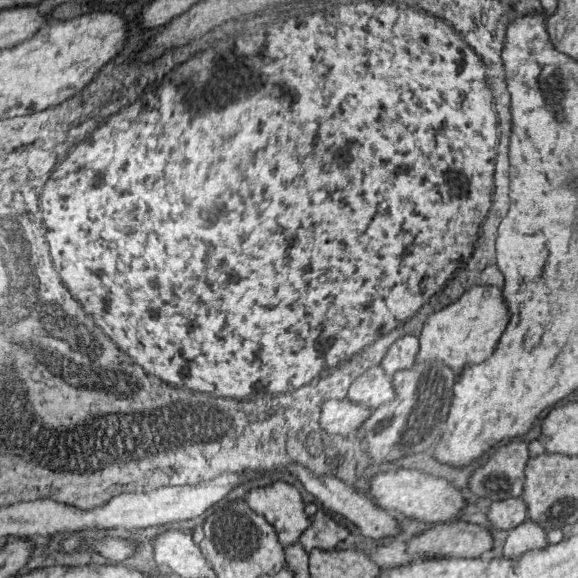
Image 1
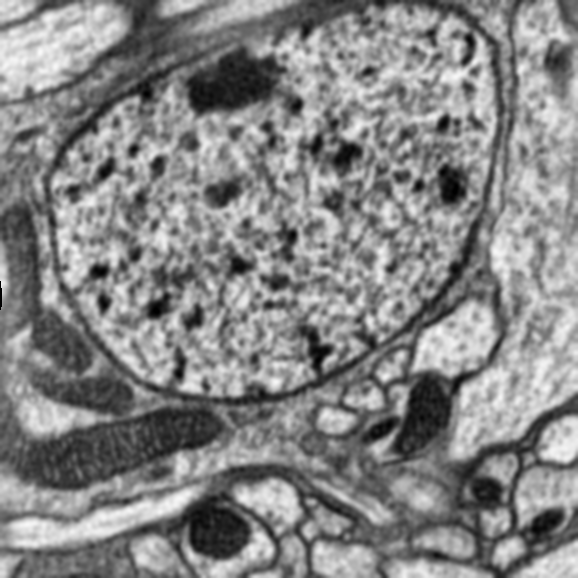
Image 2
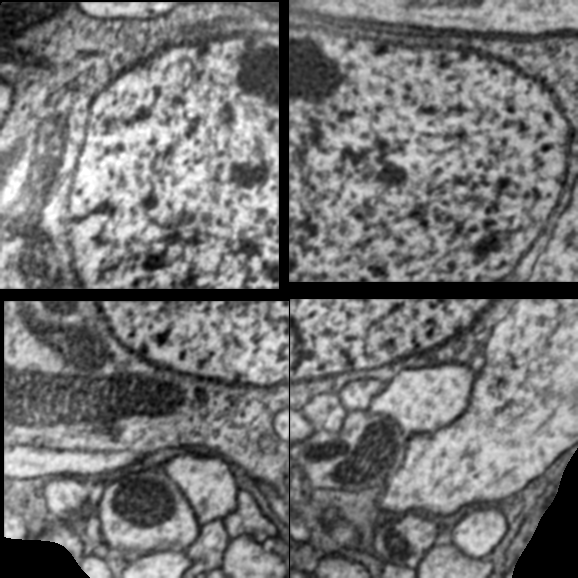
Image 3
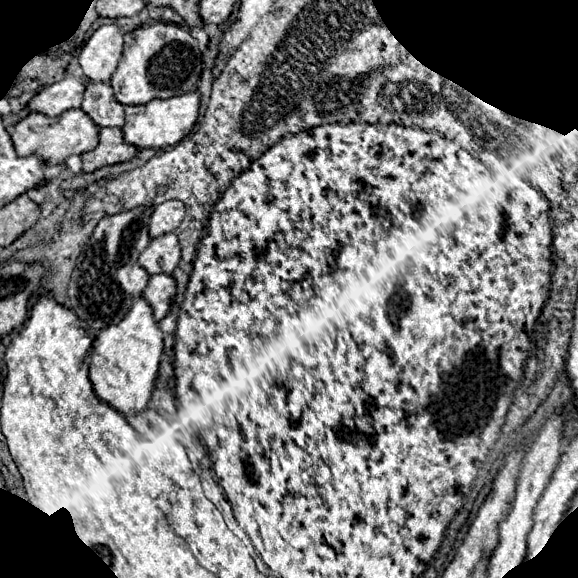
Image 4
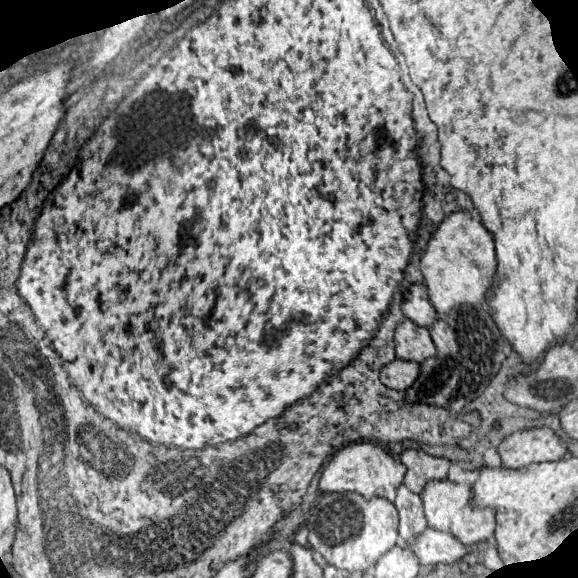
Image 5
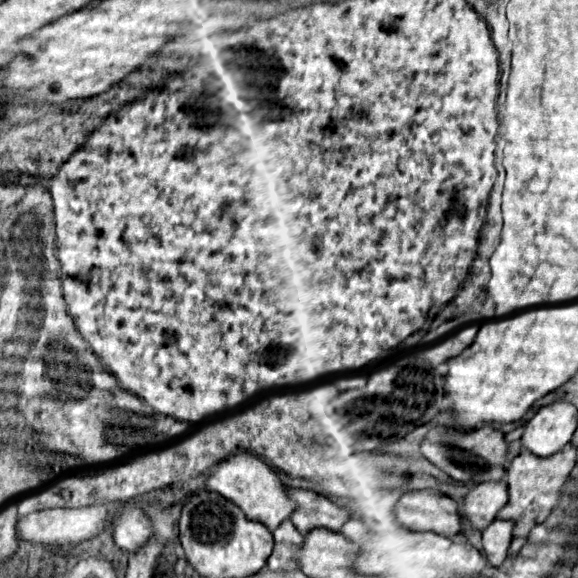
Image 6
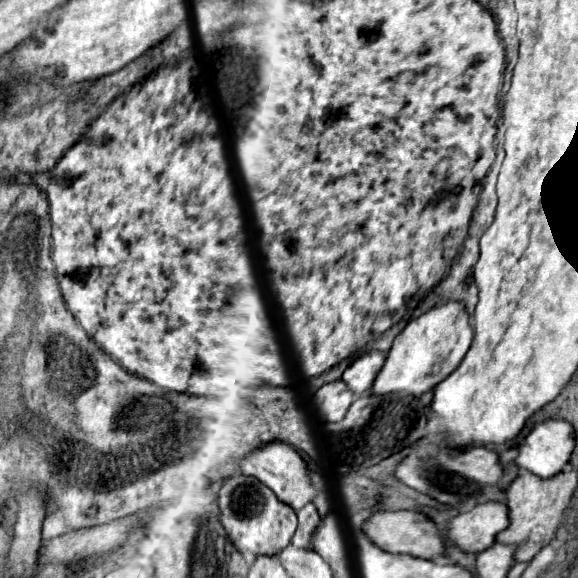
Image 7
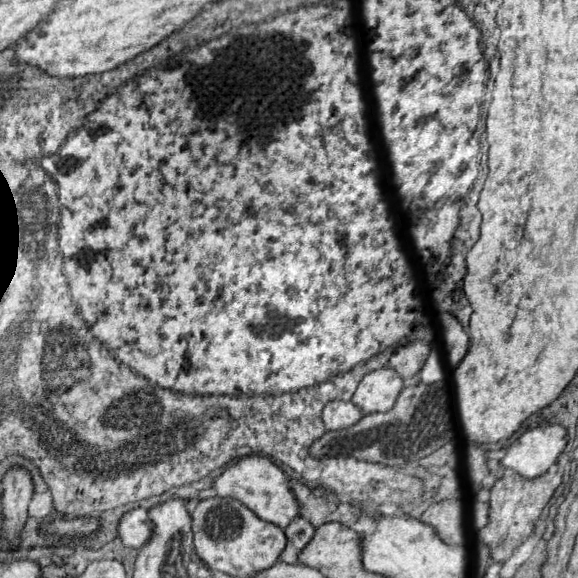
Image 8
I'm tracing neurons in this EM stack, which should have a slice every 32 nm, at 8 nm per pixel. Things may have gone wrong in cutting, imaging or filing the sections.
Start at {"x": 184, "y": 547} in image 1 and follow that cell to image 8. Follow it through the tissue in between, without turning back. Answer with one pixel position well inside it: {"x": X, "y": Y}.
{"x": 134, "y": 529}

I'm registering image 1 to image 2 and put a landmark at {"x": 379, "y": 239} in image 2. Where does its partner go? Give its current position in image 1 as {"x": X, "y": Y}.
{"x": 387, "y": 228}

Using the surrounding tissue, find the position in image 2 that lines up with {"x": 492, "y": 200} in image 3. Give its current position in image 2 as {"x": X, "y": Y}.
{"x": 439, "y": 145}

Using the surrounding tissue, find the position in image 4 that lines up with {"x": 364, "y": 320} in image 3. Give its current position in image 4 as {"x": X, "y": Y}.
{"x": 227, "y": 324}

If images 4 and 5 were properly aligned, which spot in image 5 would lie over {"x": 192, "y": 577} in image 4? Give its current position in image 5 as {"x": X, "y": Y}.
{"x": 481, "y": 50}

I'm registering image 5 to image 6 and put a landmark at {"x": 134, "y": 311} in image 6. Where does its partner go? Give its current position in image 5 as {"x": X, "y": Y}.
{"x": 131, "y": 371}

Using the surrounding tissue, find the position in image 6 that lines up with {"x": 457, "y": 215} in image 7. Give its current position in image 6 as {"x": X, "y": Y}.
{"x": 465, "y": 237}

